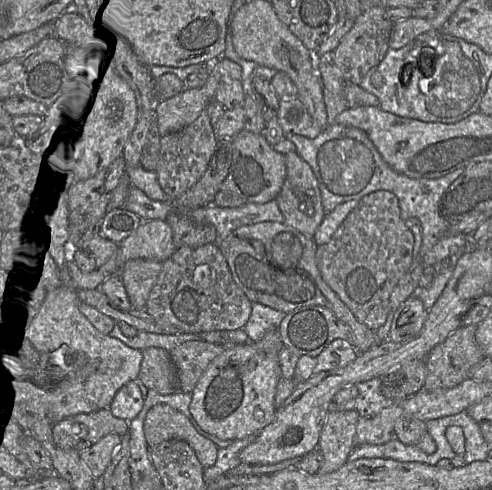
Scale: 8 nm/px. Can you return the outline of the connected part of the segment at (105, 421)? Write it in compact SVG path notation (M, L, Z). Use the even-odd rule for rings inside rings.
M100 409L92 413L81 413L69 417L81 425L80 441L75 447L82 452L96 444L109 434L124 436L129 431L129 423L112 415L109 409Z

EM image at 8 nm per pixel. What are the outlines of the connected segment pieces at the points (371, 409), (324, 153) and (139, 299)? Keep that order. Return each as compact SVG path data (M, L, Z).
M373 377L355 384L358 389L356 398L343 404L333 405L332 409L355 410L360 417L374 417L393 403L381 393L381 377Z
M328 125L314 139L294 134L286 134L284 138L295 145L295 152L311 167L318 182L322 206L326 214L339 204L360 200L376 191L389 191L399 201L401 218L404 222L411 217L421 222L422 246L419 258L425 267L433 267L467 246L465 234L448 235L451 225L439 212L439 203L443 194L465 172L466 167L441 178L409 178L393 170L383 160L365 131L352 126Z
M133 259L127 261L118 271L133 309L145 309L149 293L162 265L163 262L160 261Z

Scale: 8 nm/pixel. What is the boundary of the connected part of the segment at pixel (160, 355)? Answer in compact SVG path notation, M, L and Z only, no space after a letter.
M150 347L142 350L138 378L151 390L162 395L179 392L176 368L168 351L162 348Z

